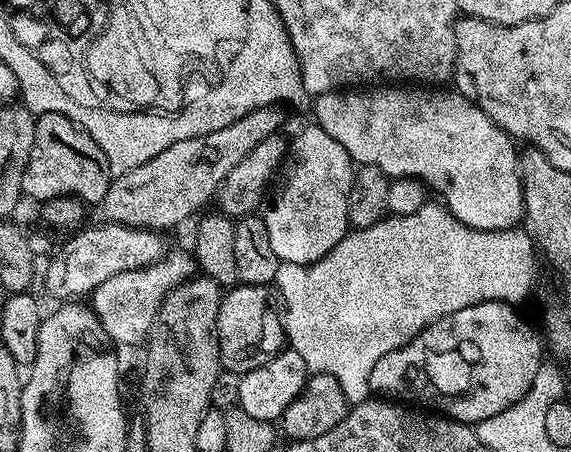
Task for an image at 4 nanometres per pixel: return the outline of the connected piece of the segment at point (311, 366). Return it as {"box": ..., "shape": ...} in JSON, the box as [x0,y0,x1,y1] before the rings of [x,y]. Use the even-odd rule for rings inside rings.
{"box":[274,202,538,405],"shape":[[[426,202],[414,214],[391,215],[369,228],[348,231],[342,242],[318,262],[281,263],[274,284],[282,301],[287,343],[291,351],[302,354],[309,373],[325,372],[330,378],[338,378],[349,405],[361,404],[370,396],[370,370],[386,354],[406,346],[436,317],[491,300],[520,306],[536,280],[536,256],[538,260],[533,237],[519,227],[501,232],[474,230],[458,222],[443,204]]]}

